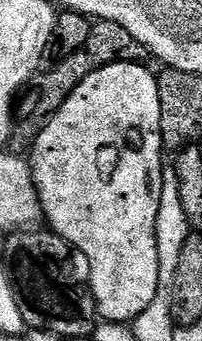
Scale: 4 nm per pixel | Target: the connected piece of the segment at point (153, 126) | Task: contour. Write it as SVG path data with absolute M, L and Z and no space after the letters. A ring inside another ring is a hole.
M122 62L101 68L93 72L80 84L77 89L61 104L61 108L48 120L45 129L36 136L29 150L31 171L35 177L35 187L43 205L44 219L49 223L50 229L65 239L72 251L83 253L87 261L87 270L91 273L89 289L95 297L95 308L98 317L107 324L131 324L149 304L155 302L157 288L159 287L159 261L157 260L157 212L161 200L161 172L165 165L164 144L161 136L161 96L159 95L159 80L154 73L147 71L146 65L137 62Z

